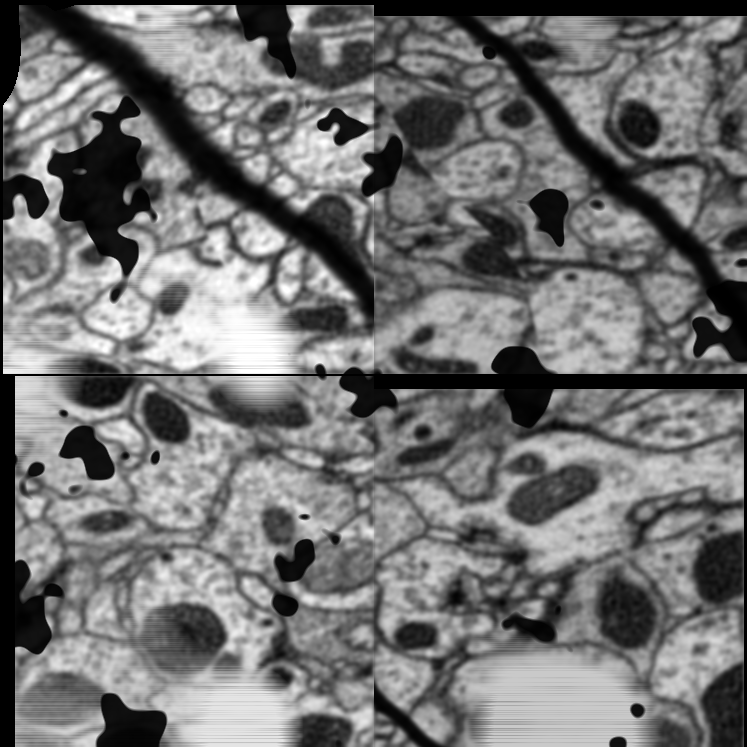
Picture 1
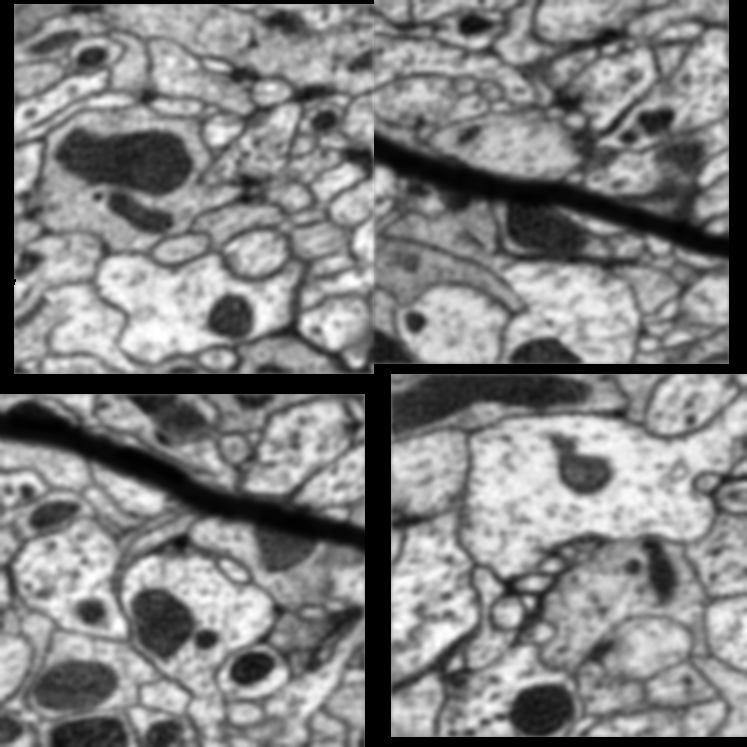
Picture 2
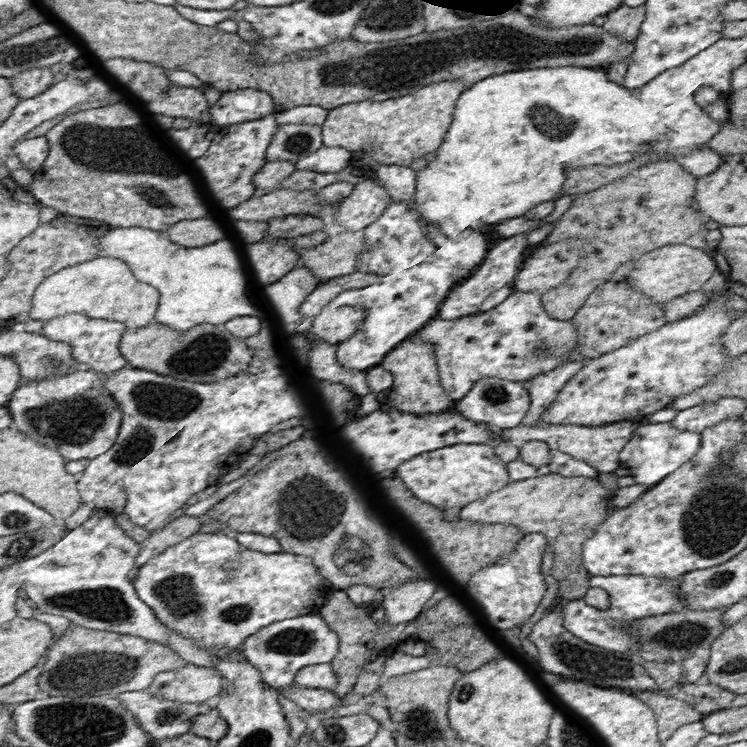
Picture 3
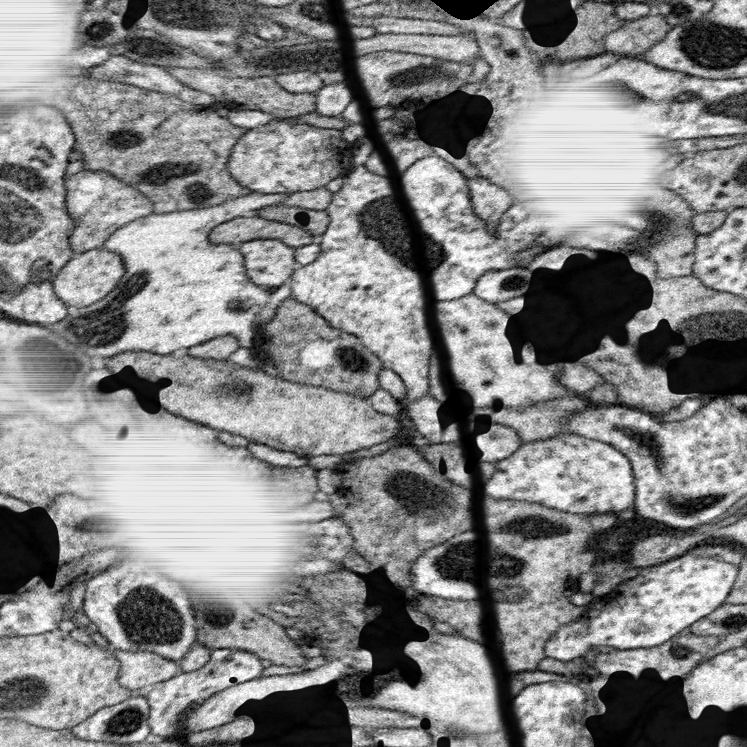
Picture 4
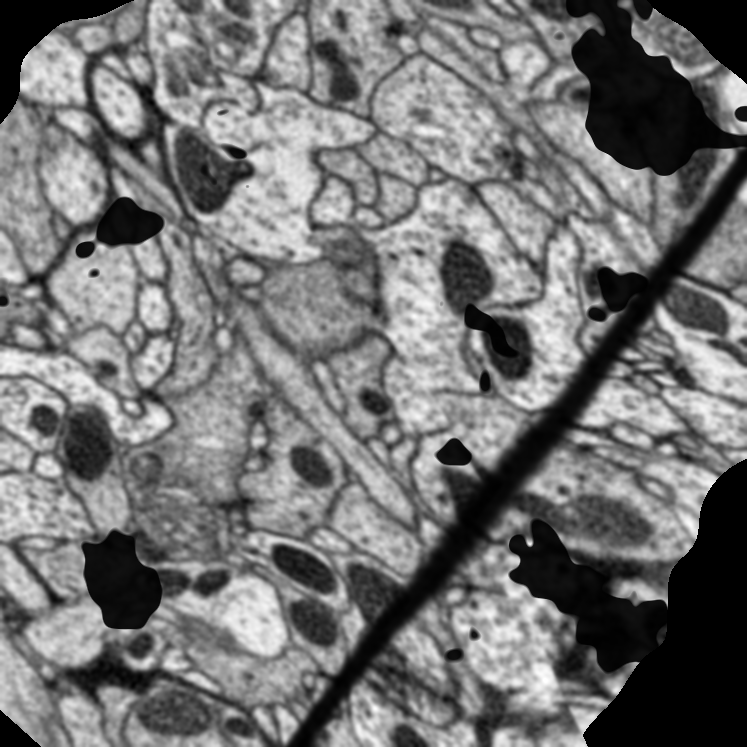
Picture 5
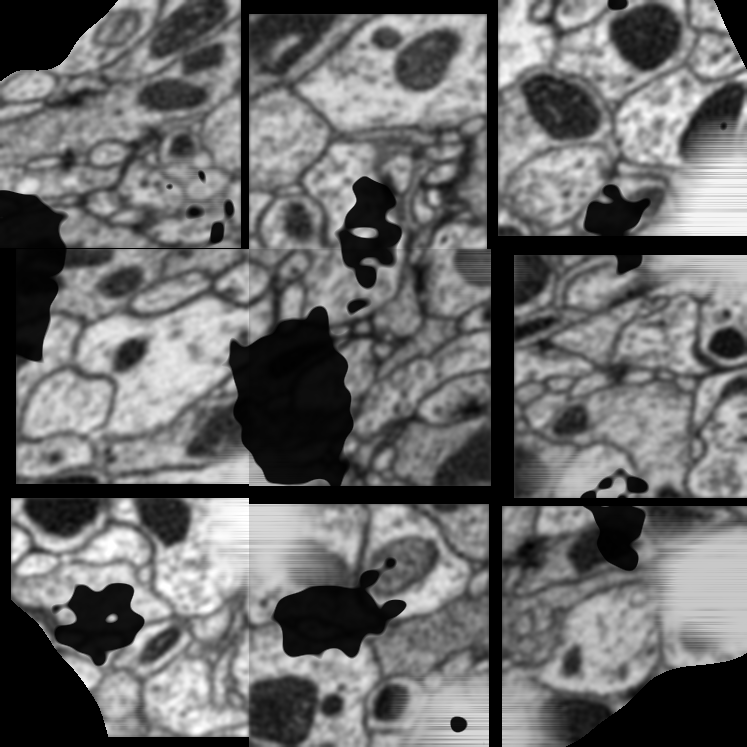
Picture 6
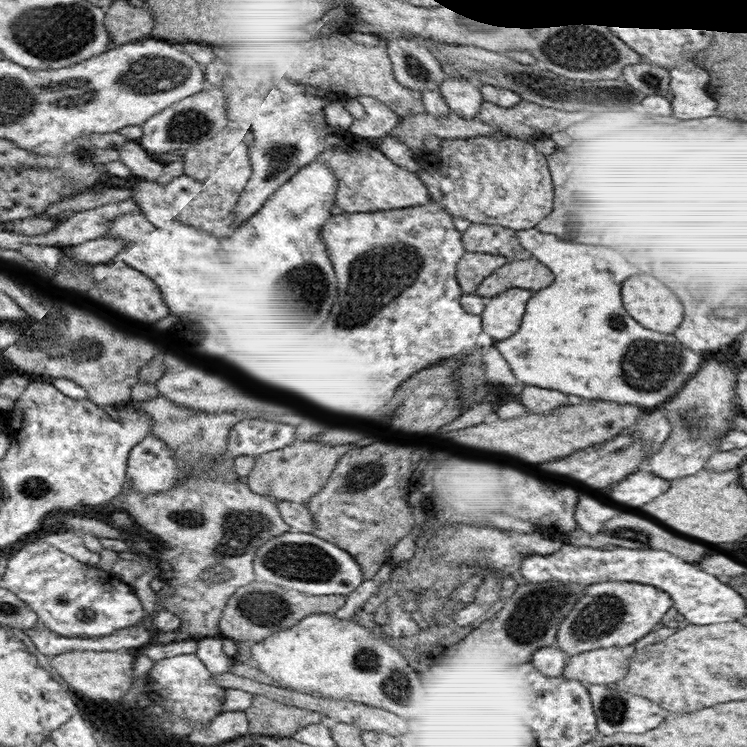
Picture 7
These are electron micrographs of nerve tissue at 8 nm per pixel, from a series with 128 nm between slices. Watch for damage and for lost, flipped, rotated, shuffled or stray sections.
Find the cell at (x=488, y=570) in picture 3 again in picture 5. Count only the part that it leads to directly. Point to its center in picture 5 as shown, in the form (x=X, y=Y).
(x=305, y=567)

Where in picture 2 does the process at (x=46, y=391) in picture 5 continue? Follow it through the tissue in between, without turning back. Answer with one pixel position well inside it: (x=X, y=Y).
(x=191, y=623)

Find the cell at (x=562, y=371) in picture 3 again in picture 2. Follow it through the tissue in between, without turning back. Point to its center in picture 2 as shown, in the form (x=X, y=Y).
(x=517, y=45)

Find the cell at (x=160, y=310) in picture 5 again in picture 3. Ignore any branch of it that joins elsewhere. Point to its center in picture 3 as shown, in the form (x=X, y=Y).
(x=72, y=412)

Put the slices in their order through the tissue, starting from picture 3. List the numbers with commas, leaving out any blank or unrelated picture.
3, 2, 6, 1, 4, 7, 5

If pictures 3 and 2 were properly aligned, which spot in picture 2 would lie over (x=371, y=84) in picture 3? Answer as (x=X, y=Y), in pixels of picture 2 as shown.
(x=399, y=423)

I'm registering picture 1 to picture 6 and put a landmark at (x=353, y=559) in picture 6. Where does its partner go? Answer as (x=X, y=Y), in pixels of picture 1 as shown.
(x=326, y=548)

